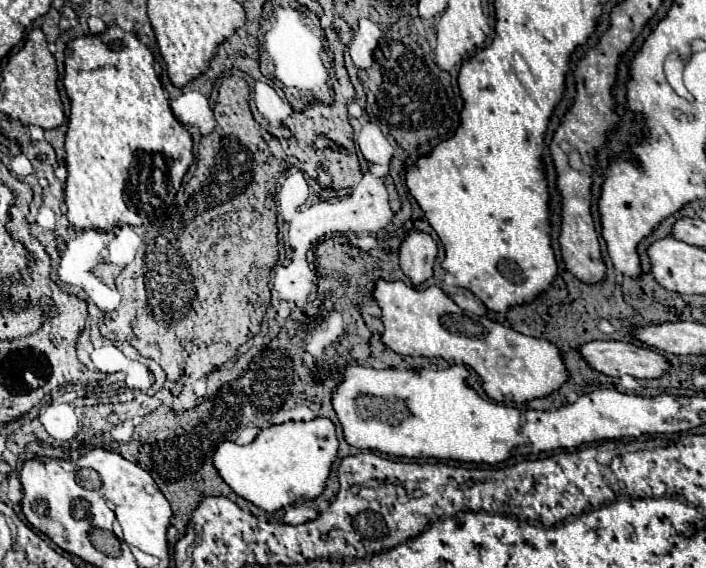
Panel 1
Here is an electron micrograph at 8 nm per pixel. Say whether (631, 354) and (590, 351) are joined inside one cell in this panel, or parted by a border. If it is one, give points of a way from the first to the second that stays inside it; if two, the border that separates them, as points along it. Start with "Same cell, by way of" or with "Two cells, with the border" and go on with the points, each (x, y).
Same cell, by way of (599, 346)

